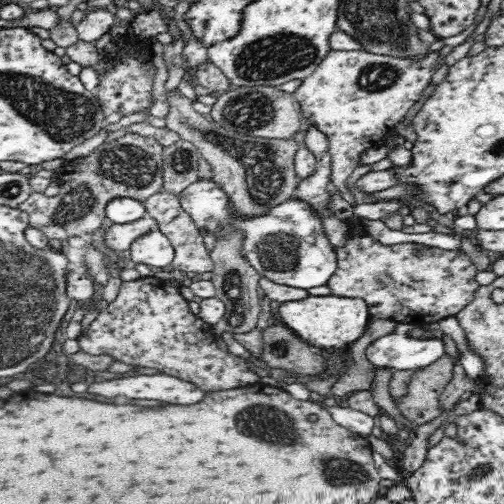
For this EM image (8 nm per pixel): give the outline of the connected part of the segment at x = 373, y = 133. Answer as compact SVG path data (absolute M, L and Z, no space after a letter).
M330 49L329 53L318 63L318 68L309 74L301 86L293 92L293 97L301 106L305 124L318 125L318 129L326 134L331 154L331 182L341 190L343 197L350 203L354 201L350 190L344 187L348 178L357 167L362 151L386 145L387 138L394 134L394 125L403 120L410 108L418 102L421 92L428 86L432 76L436 52L427 54L424 60L412 62L407 58L381 55L370 51L344 51Z

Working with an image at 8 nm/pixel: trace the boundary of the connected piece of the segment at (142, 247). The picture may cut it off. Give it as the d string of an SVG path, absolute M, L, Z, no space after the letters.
M158 229L142 233L129 246L130 260L154 270L170 269L175 252L169 238Z

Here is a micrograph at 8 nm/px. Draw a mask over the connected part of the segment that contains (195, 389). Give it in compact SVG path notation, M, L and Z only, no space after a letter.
M136 374L128 378L120 378L114 382L98 384L98 392L102 396L126 396L126 398L144 398L144 400L160 400L170 404L196 404L204 398L206 392L194 382L169 376L168 374Z

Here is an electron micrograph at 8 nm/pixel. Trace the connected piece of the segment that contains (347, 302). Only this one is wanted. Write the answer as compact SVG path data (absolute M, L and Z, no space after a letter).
M336 295L313 296L298 301L285 302L279 307L279 322L291 328L306 342L320 348L342 348L350 342L358 340L370 323L369 306L361 298L346 298Z

